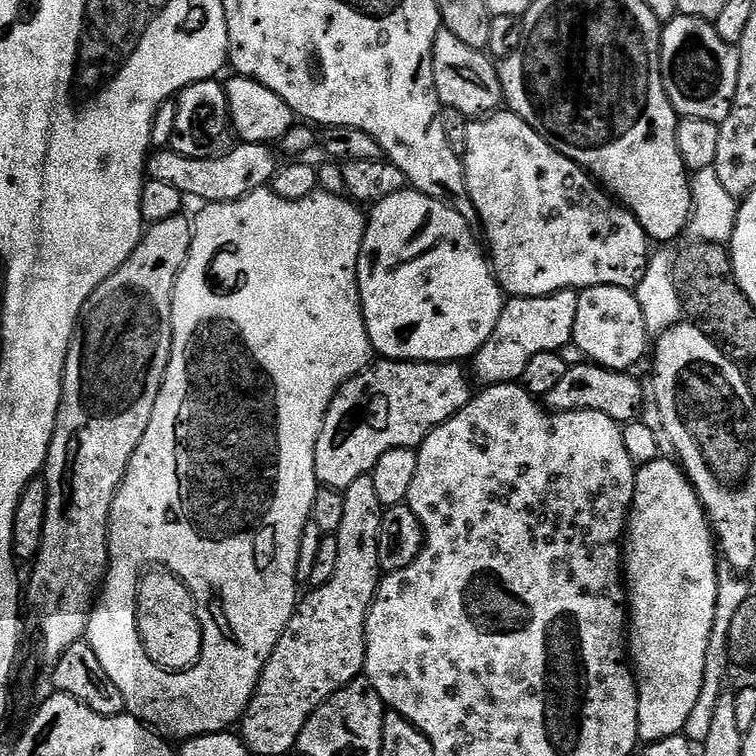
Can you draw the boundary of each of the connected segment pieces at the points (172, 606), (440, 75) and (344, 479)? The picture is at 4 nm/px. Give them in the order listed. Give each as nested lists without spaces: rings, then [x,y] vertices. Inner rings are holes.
[[[152,570],[141,579],[140,597],[136,603],[136,617],[146,654],[160,668],[169,672],[182,672],[193,668],[200,661],[200,651],[204,645],[204,631],[196,613],[196,603],[190,590],[178,577],[163,570]]]
[[[443,30],[434,38],[434,86],[444,108],[453,108],[469,118],[487,117],[504,104],[500,69],[492,57]]]
[[[376,362],[365,368],[363,372],[359,372],[353,380],[348,380],[342,387],[336,389],[336,397],[328,408],[314,450],[317,485],[343,490],[350,486],[350,482],[358,482],[358,478],[369,475],[374,470],[378,458],[382,458],[382,454],[386,454],[389,450],[419,449],[420,443],[436,427],[446,423],[450,417],[461,412],[472,401],[473,381],[466,368],[464,373],[464,368],[465,365],[460,362],[447,364]]]

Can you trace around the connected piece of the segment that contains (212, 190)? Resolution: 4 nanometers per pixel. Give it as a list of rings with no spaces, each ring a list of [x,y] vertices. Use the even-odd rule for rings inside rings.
[[[237,143],[226,154],[218,158],[186,158],[171,150],[156,150],[149,155],[147,175],[158,182],[174,186],[185,198],[192,196],[199,202],[217,204],[242,198],[259,188],[271,185],[278,162],[277,153],[267,144]]]

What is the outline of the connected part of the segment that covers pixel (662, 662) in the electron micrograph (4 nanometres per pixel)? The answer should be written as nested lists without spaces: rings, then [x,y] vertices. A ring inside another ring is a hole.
[[[661,458],[641,464],[636,470],[632,510],[626,529],[626,551],[622,556],[622,576],[626,581],[626,604],[630,609],[630,636],[636,639],[634,668],[638,673],[638,722],[641,741],[651,742],[679,736],[686,718],[702,694],[706,670],[706,650],[714,626],[718,602],[718,545],[712,525],[704,513],[696,487],[675,459]]]

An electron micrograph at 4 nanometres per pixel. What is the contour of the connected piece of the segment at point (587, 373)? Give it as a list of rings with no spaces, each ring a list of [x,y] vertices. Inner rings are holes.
[[[580,362],[584,364],[573,363],[566,370],[566,375],[562,377],[553,388],[550,394],[546,394],[542,398],[542,403],[549,412],[577,412],[578,410],[598,410],[598,414],[606,414],[610,418],[614,418],[616,423],[623,426],[633,423],[637,419],[636,416],[640,412],[640,407],[644,404],[644,392],[646,396],[646,388],[639,384],[628,372],[615,372],[609,368],[601,368],[598,364],[591,362]]]

